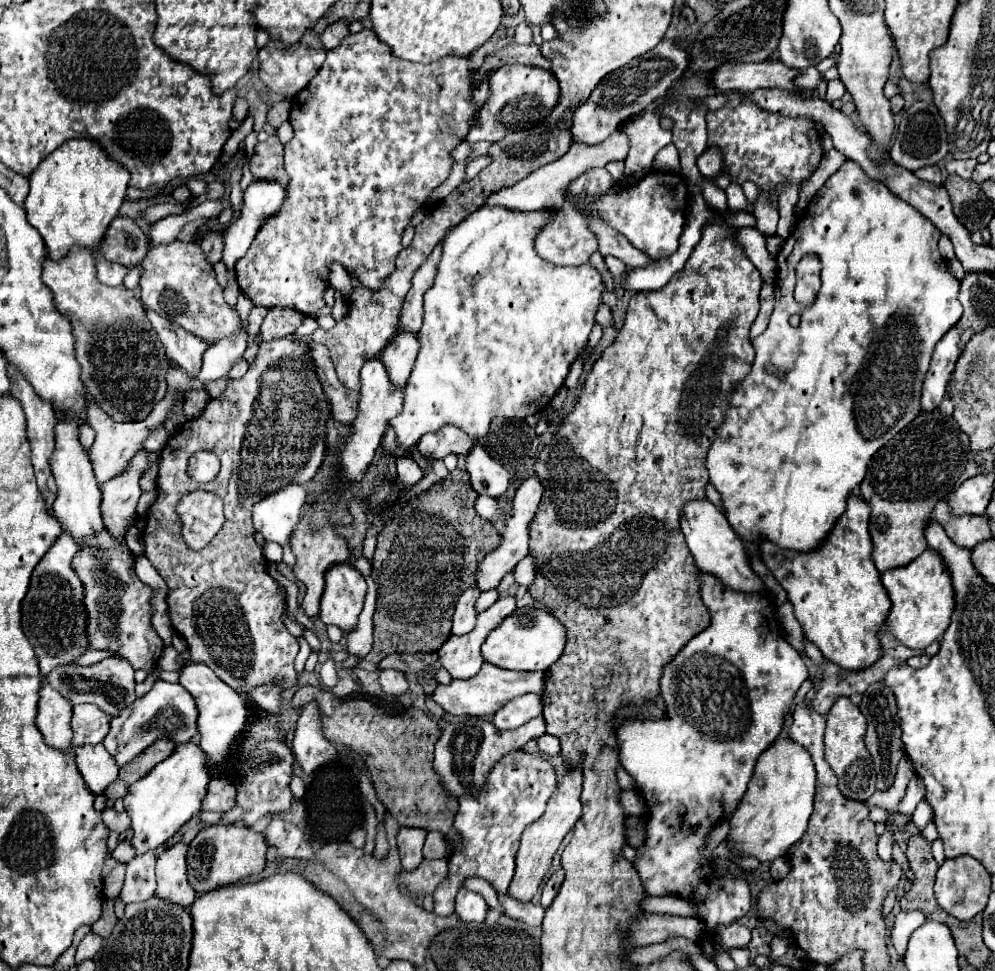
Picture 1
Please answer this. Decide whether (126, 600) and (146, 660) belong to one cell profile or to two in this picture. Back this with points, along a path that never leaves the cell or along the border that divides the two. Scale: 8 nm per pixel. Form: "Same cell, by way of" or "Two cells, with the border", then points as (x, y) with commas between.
Same cell, by way of (133, 627), (138, 636)

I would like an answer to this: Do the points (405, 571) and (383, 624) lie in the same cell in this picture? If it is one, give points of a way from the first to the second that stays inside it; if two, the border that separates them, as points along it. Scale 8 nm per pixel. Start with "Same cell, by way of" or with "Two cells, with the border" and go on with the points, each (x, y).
Same cell, by way of (392, 598)

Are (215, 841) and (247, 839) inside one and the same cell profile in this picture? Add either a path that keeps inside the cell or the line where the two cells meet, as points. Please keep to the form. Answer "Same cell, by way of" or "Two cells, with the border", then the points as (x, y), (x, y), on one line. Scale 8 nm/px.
Same cell, by way of (236, 846)

